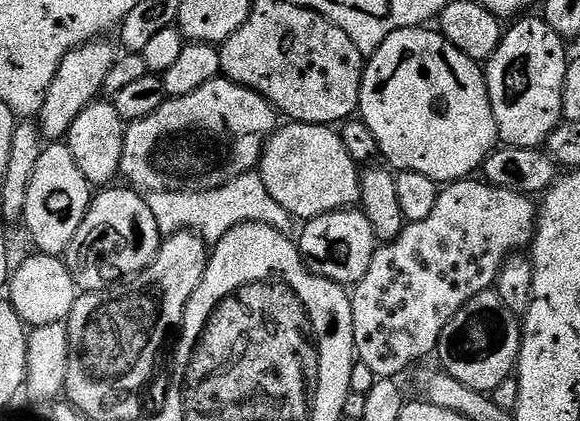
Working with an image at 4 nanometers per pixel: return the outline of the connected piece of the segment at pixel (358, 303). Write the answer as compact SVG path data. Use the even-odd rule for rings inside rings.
M482 178L457 180L446 185L429 218L407 224L397 239L376 247L365 278L354 284L350 297L357 360L369 366L377 378L399 378L410 364L430 352L432 355L457 310L477 298L477 294L494 289L499 271L512 256L530 245L535 239L536 227L537 204L532 197L498 188Z

